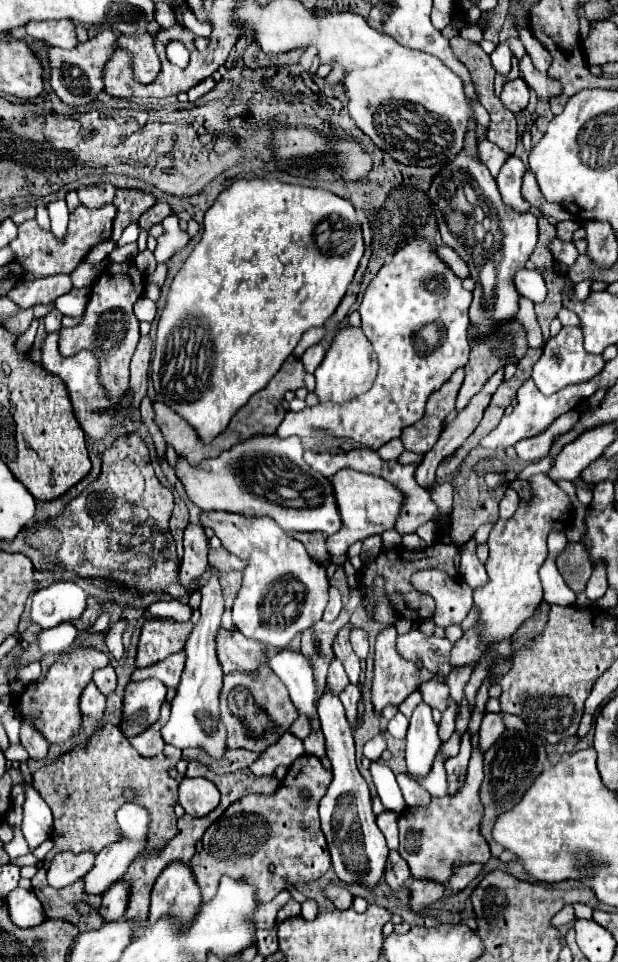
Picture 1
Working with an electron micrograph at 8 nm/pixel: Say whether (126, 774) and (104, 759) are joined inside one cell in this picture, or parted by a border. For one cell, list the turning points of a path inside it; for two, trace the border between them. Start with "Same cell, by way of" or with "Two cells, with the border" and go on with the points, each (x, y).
Same cell, by way of (114, 768)

